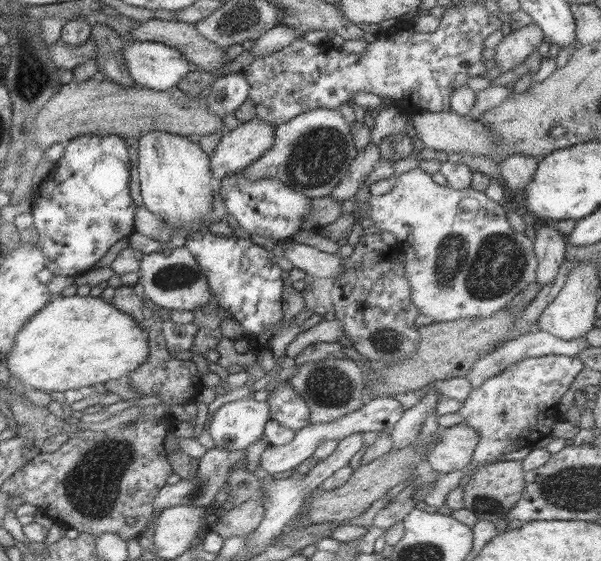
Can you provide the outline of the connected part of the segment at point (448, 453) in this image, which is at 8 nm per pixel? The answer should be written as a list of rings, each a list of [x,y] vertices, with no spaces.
[[[464,423],[442,429],[438,443],[426,453],[425,460],[431,464],[431,470],[439,474],[464,469],[473,458],[479,437],[475,429]]]

